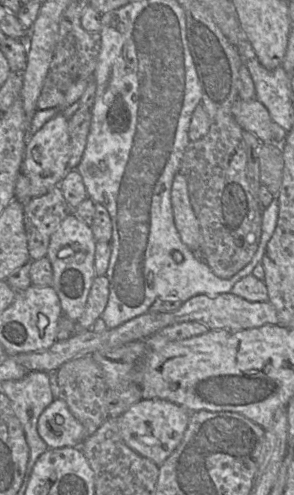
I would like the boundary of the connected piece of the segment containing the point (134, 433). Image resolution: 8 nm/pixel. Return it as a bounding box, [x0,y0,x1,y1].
[117,399,189,466]

